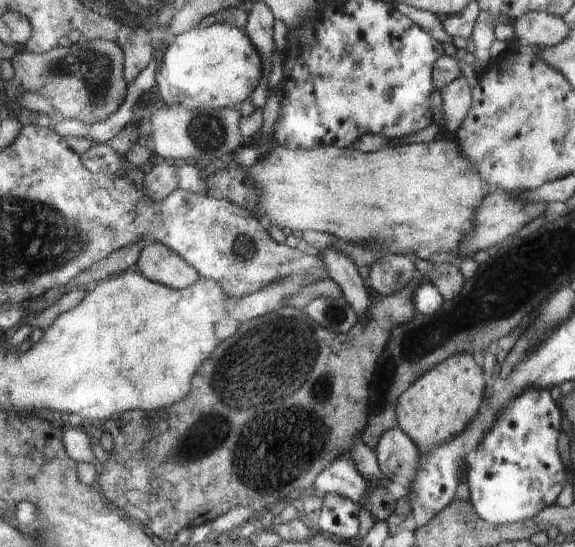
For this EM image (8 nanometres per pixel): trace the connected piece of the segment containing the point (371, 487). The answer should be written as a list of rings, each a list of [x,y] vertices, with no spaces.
[[[385,478],[378,482],[366,481],[368,493],[362,497],[360,506],[371,513],[374,523],[387,521],[396,509],[397,500],[389,491],[391,482]]]

